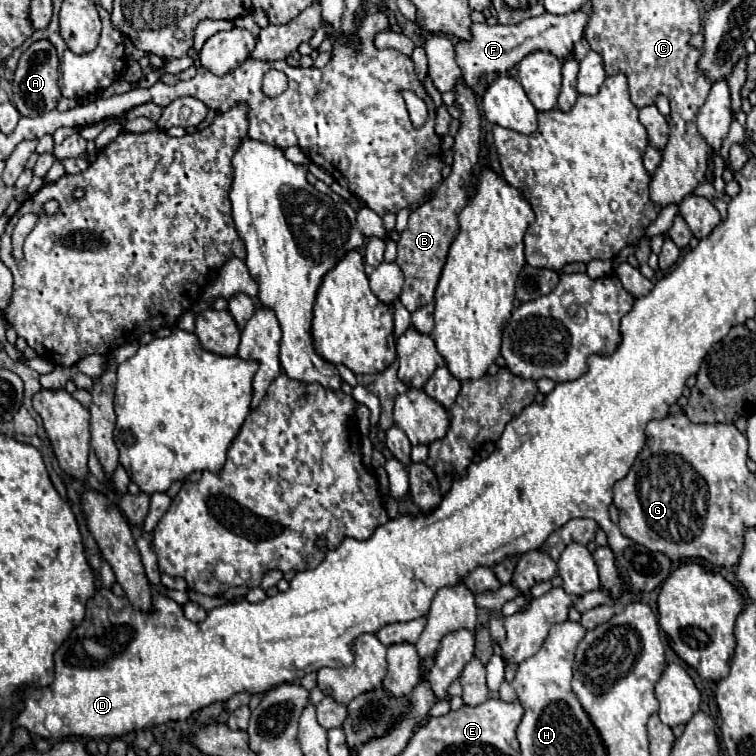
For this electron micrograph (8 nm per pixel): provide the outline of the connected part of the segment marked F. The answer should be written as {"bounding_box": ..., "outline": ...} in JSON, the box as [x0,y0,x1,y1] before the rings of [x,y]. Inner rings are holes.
{"bounding_box":[457,11,589,87],"outline":[[[575,11],[571,15],[551,15],[543,13],[533,19],[525,19],[517,25],[487,25],[487,23],[473,23],[471,41],[457,41],[457,63],[463,69],[463,79],[468,87],[473,87],[479,77],[479,73],[507,73],[511,67],[515,67],[525,55],[529,55],[535,49],[549,51],[555,57],[565,57],[577,41],[583,39],[585,27],[587,27],[589,15],[583,11]]]}

